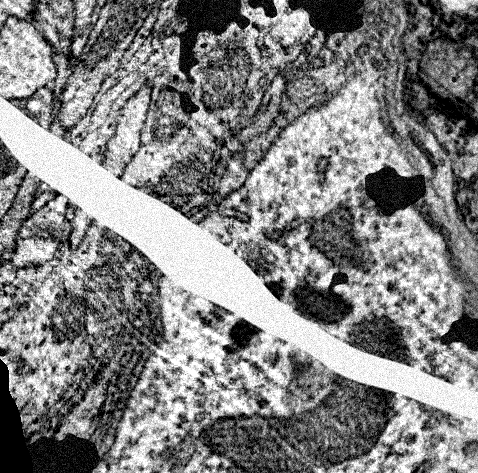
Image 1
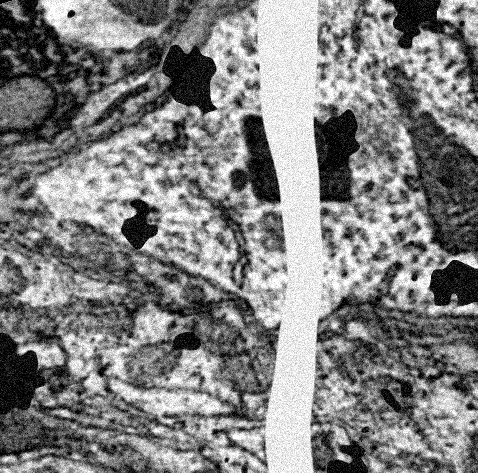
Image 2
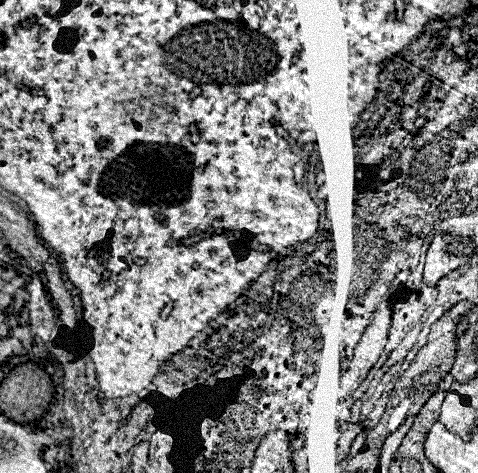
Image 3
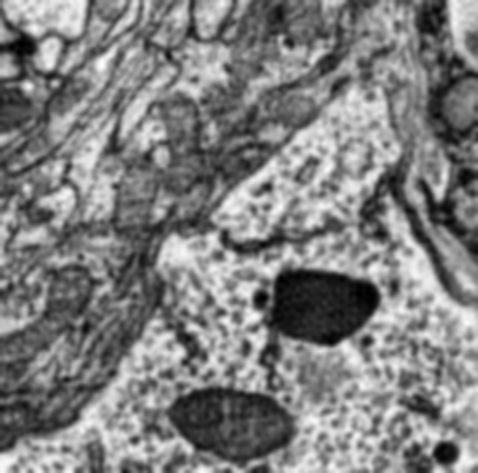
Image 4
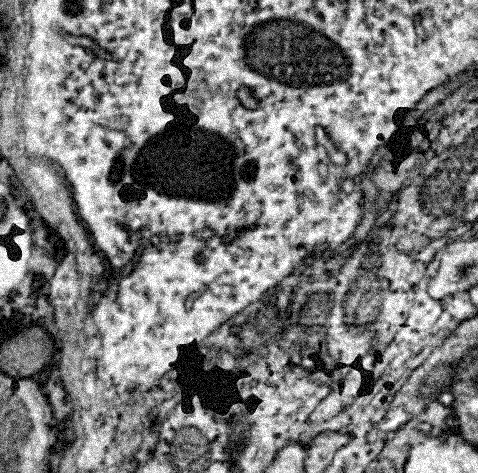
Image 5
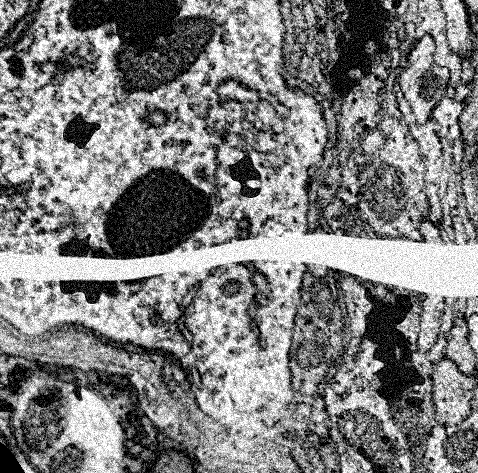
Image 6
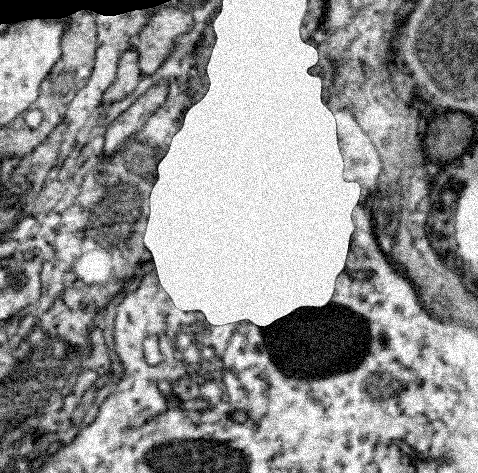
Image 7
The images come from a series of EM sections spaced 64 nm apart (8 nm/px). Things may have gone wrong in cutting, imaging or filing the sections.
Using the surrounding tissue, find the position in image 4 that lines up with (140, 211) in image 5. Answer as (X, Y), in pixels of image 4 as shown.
(366, 253)

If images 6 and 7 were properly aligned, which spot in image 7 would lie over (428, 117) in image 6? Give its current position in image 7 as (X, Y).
(36, 255)

